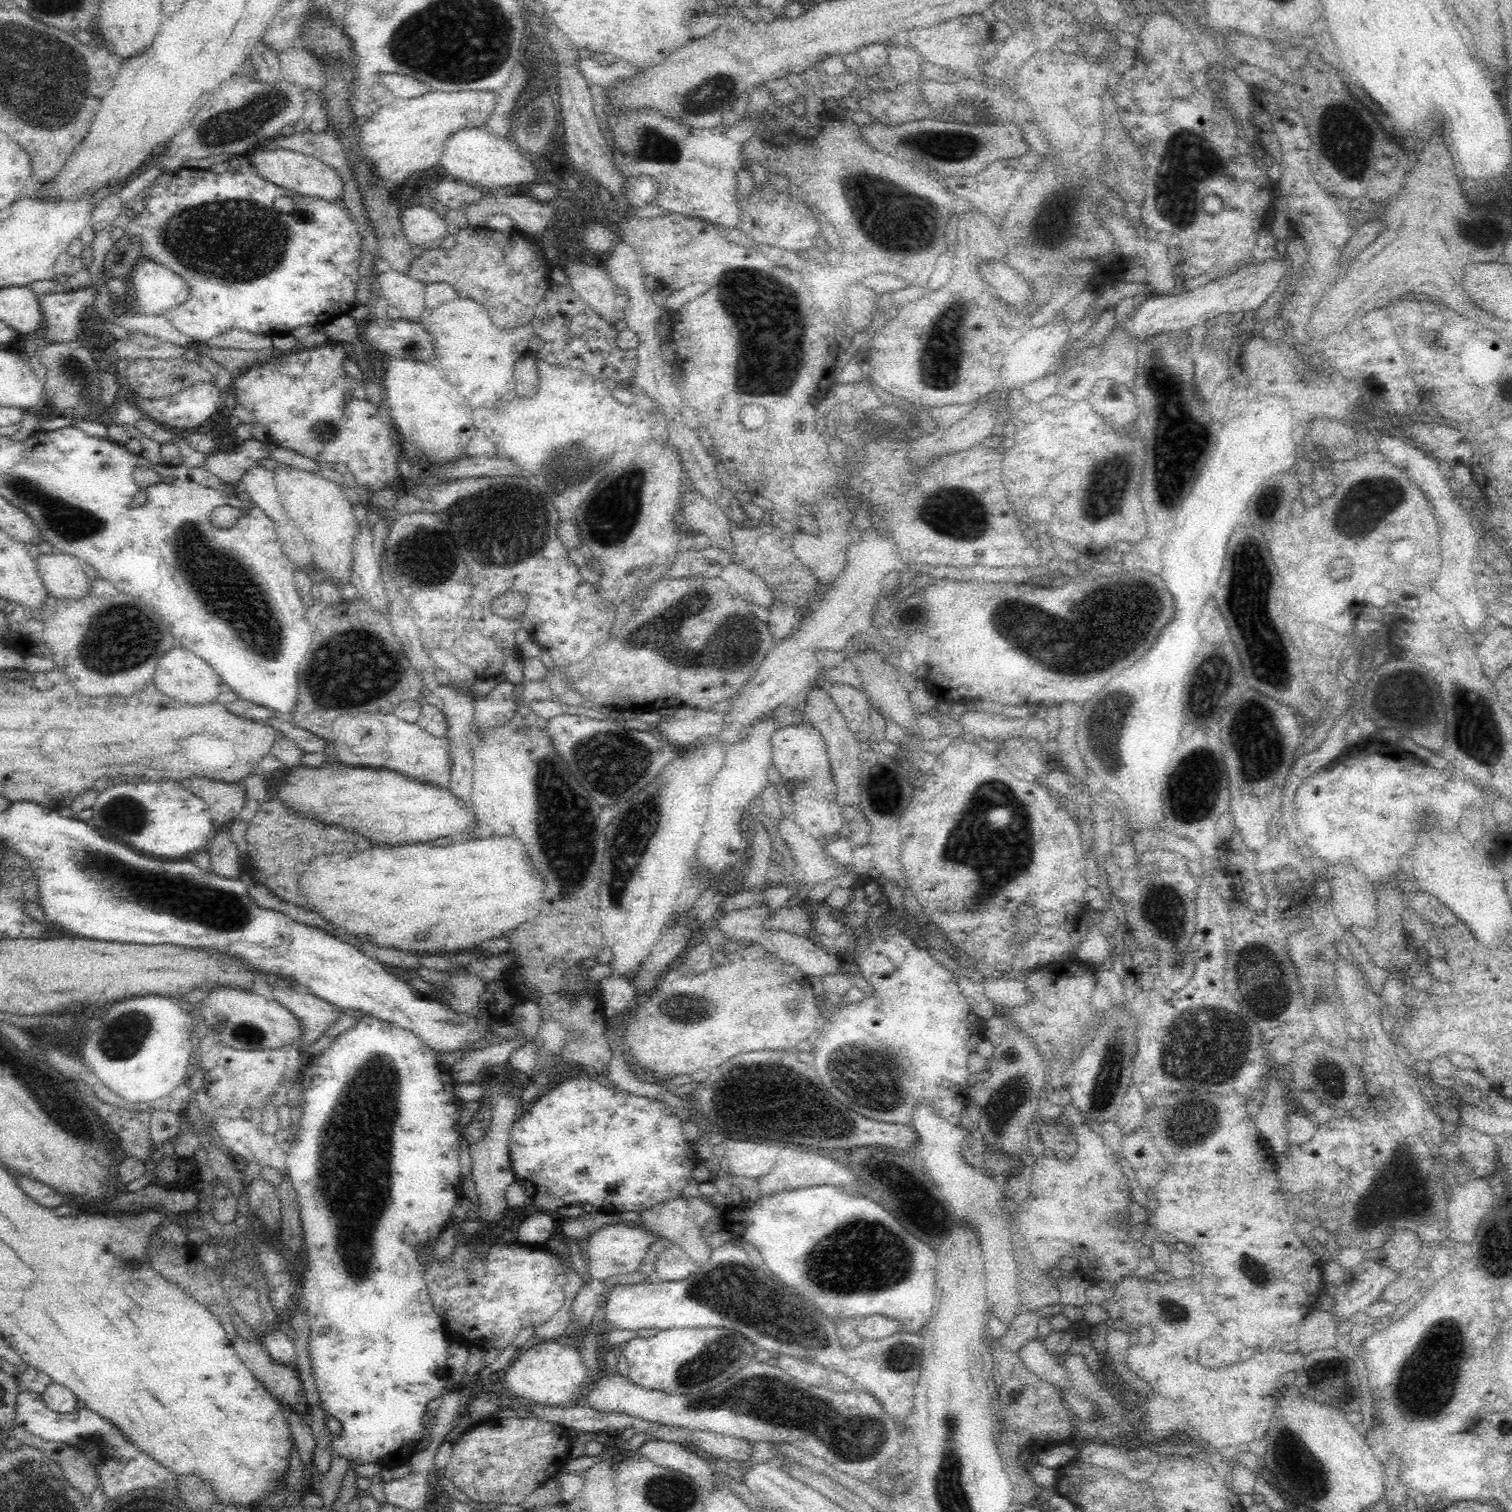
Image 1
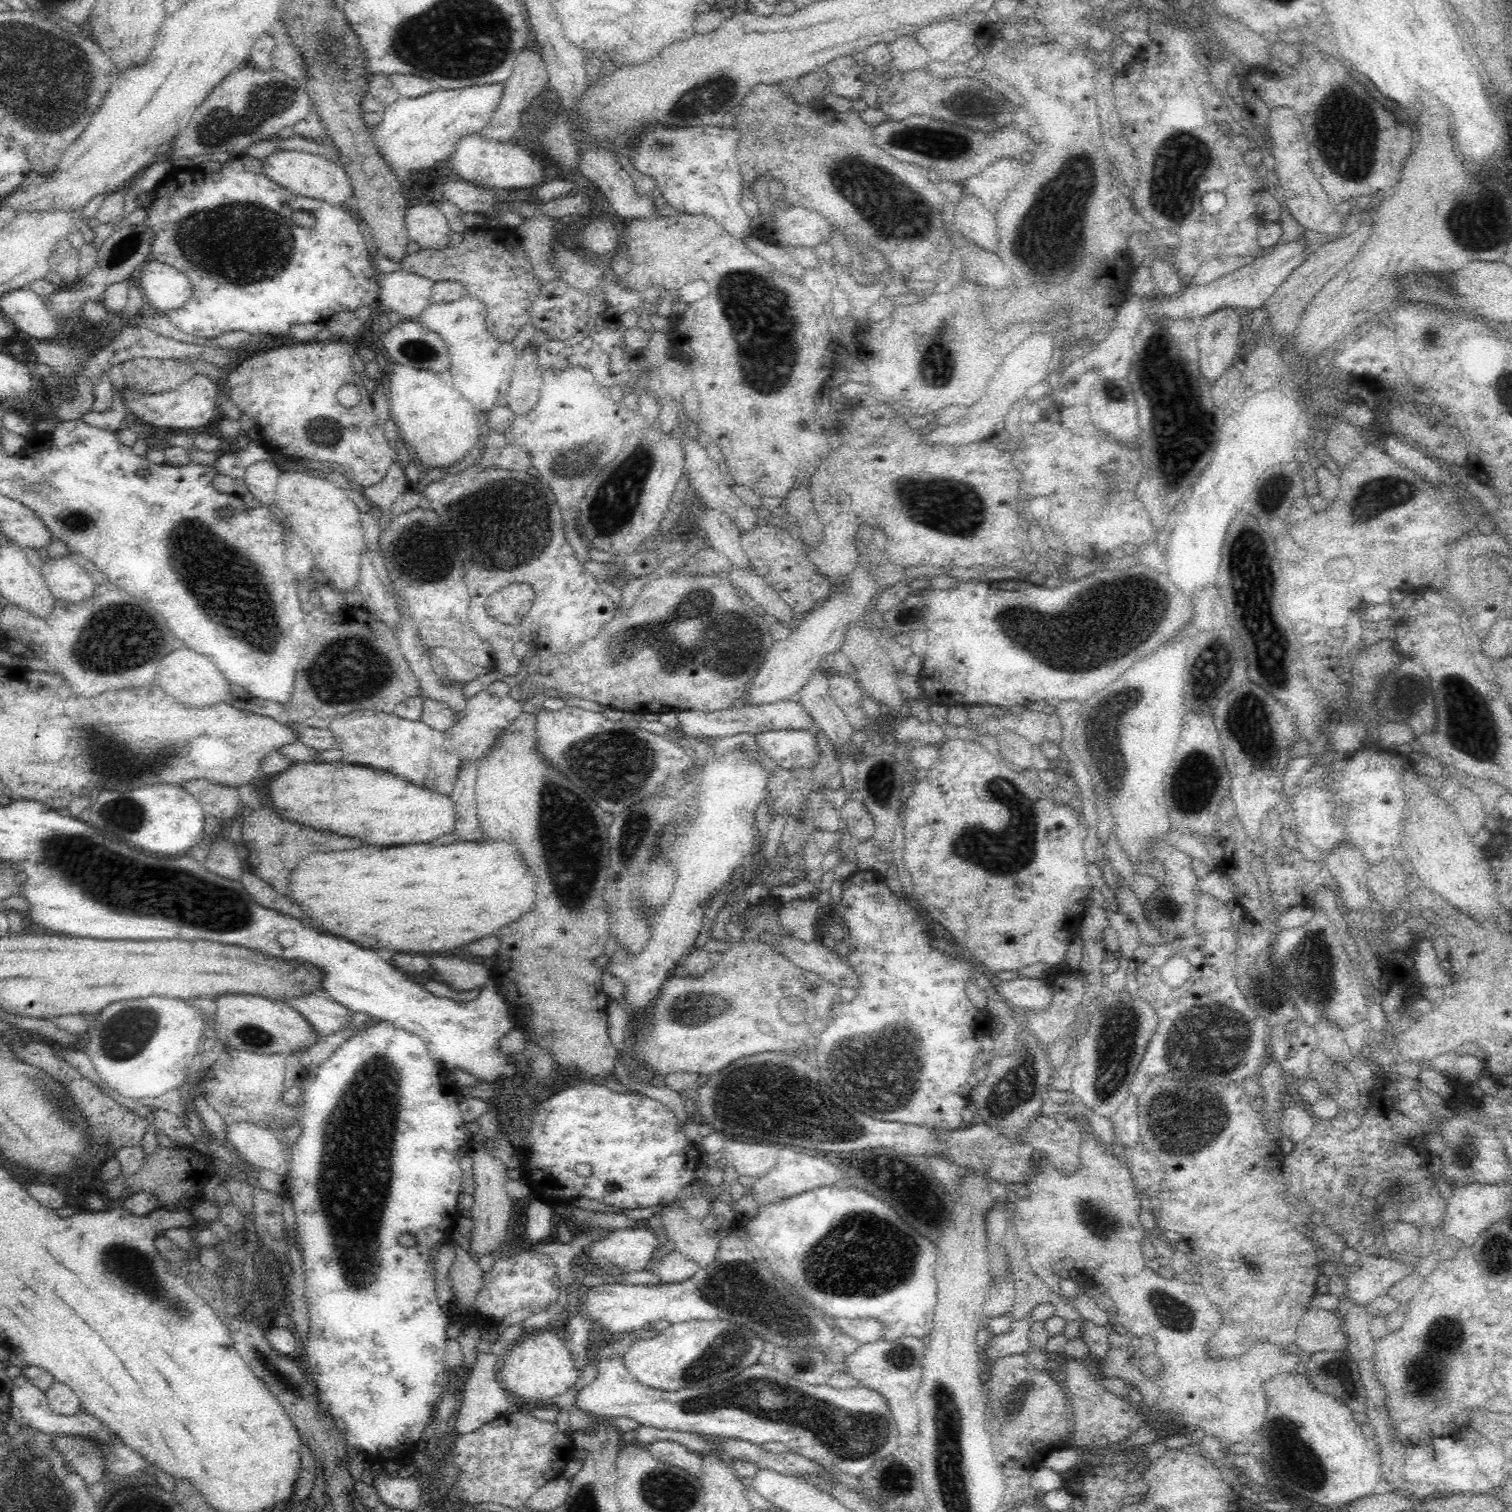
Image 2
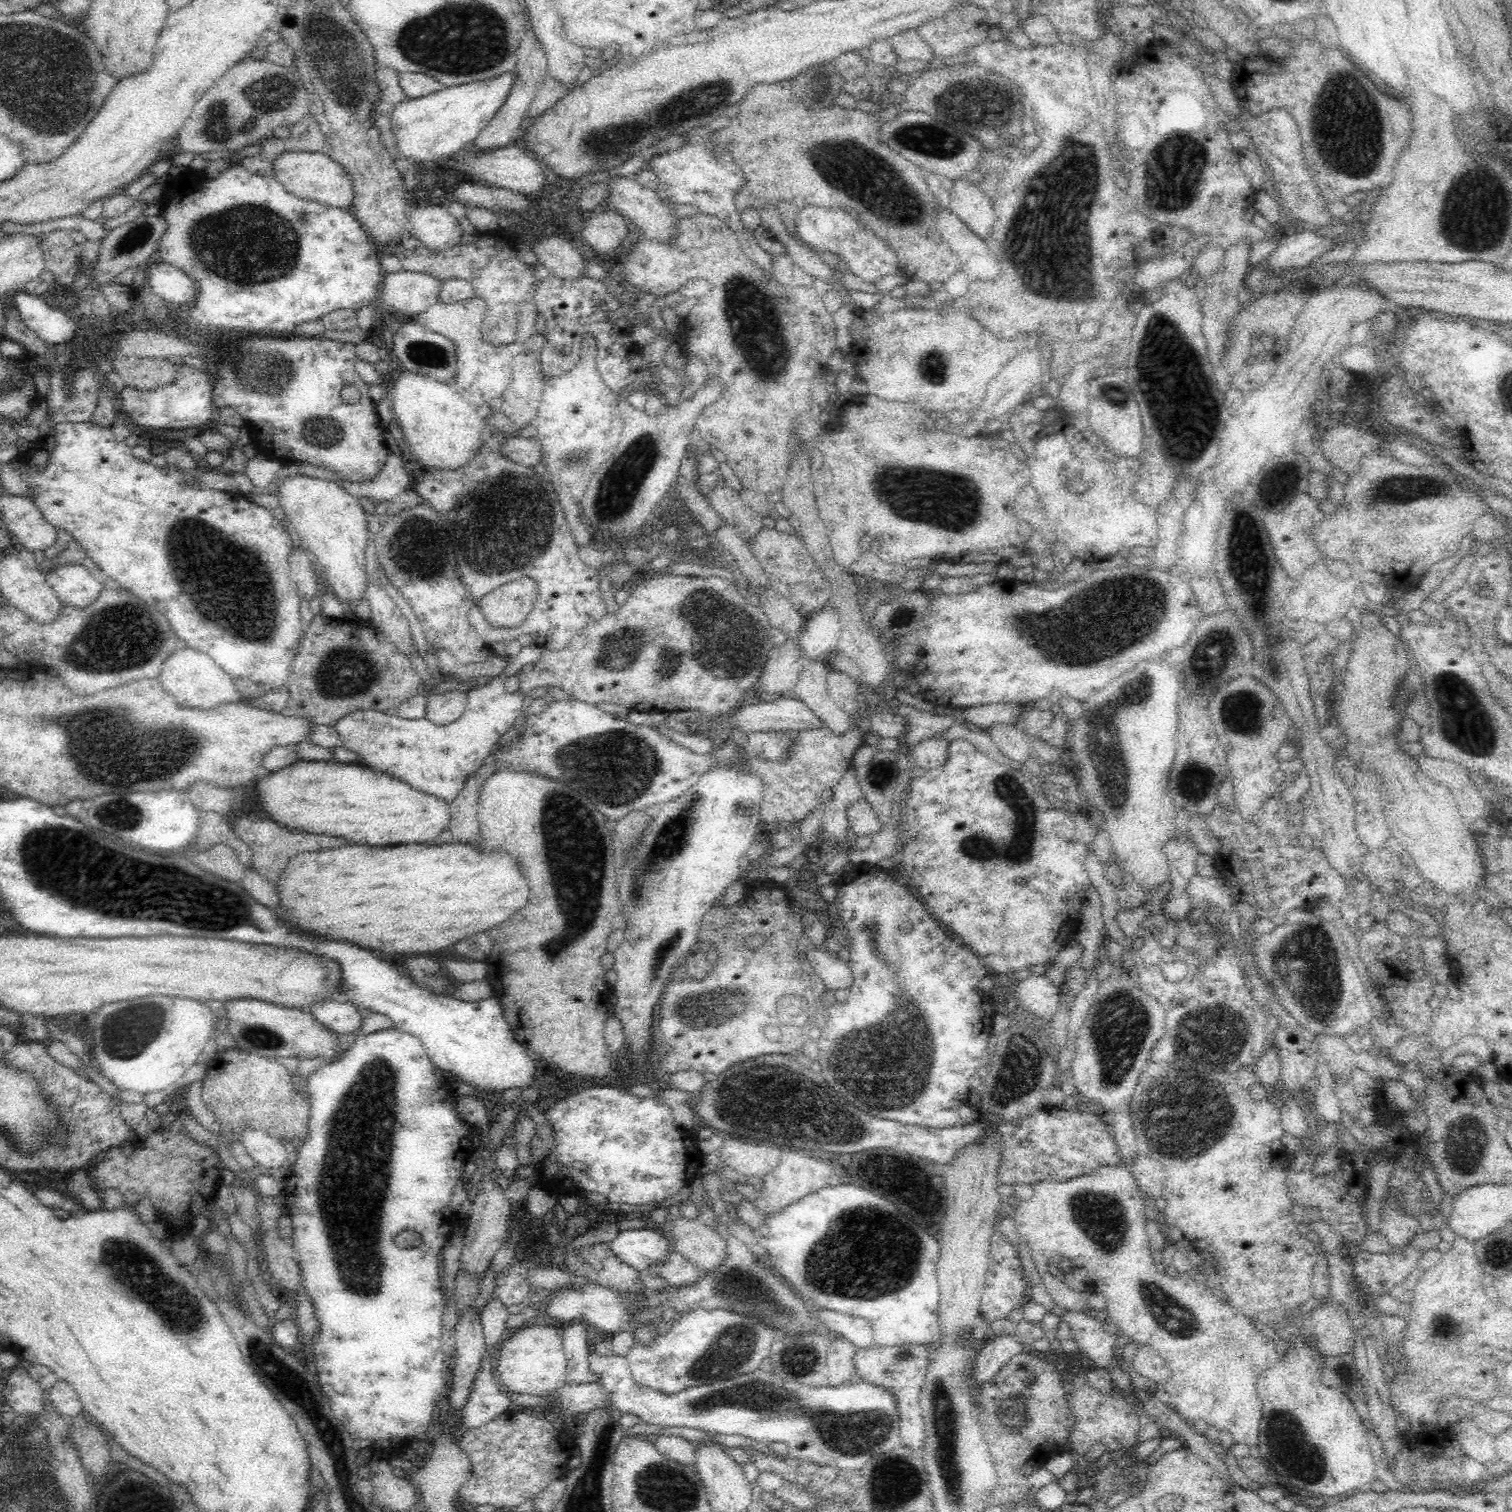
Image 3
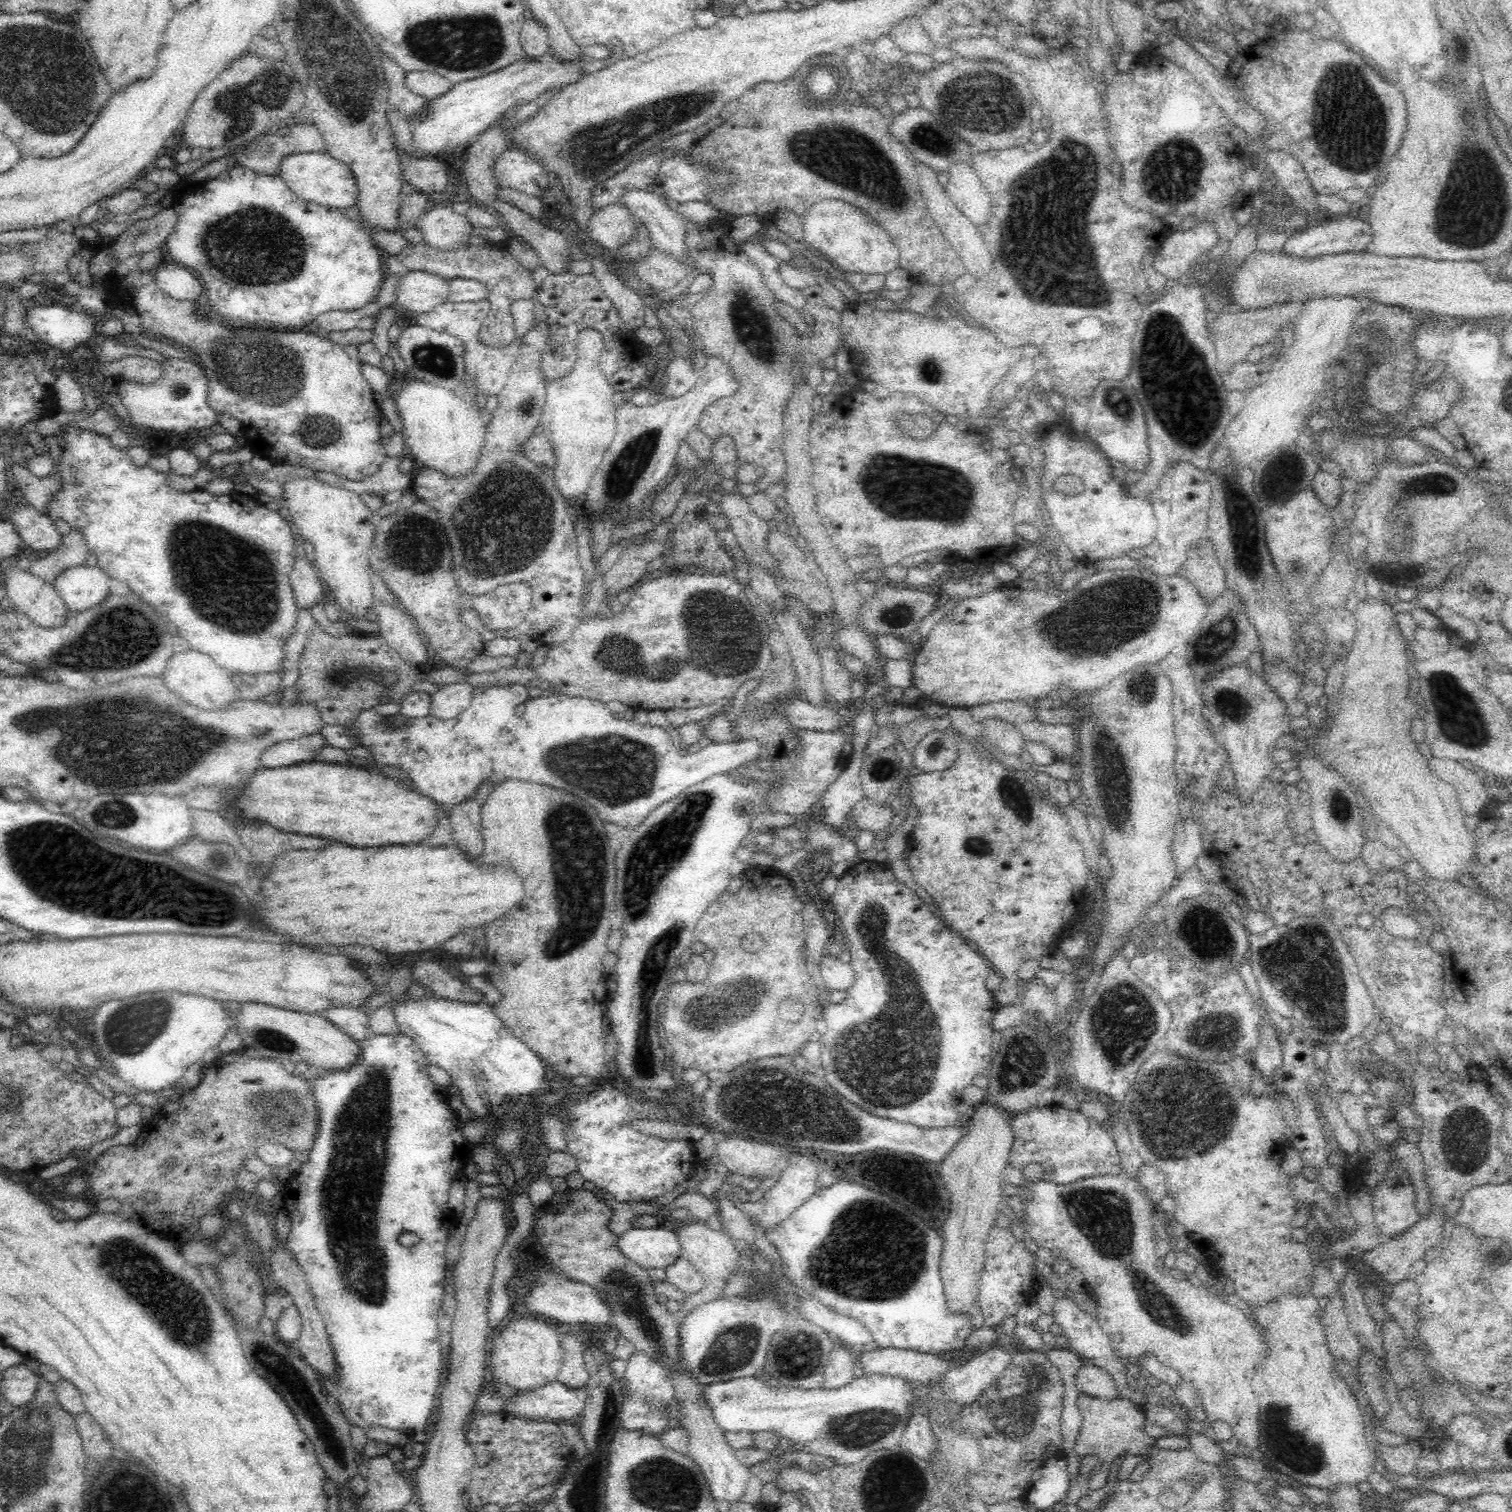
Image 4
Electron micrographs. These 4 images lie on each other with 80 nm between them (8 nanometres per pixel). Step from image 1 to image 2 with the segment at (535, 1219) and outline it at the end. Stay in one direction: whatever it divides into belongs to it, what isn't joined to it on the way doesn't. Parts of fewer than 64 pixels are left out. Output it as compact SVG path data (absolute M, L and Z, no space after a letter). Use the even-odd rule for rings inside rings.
M530 1194L525 1224L525 1240L529 1240L531 1243L540 1242L552 1234L554 1221L551 1205L538 1199L535 1194Z

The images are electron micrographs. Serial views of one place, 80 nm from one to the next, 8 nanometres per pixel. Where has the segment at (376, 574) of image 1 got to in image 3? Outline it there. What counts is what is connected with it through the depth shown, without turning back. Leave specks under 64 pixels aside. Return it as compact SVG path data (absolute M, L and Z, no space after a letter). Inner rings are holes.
M368 572L367 579L364 598L367 599L368 607L372 612L370 622L379 628L404 655L410 654L415 647L404 611L398 609L396 603L390 599L378 582L370 580Z

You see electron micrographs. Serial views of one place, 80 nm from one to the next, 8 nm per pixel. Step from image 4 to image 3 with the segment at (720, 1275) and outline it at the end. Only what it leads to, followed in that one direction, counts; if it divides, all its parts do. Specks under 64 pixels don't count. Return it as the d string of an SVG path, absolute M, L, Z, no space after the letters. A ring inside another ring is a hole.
M678 1215L672 1228L675 1251L682 1253L703 1273L718 1269L726 1260L726 1241L697 1218L688 1219Z

